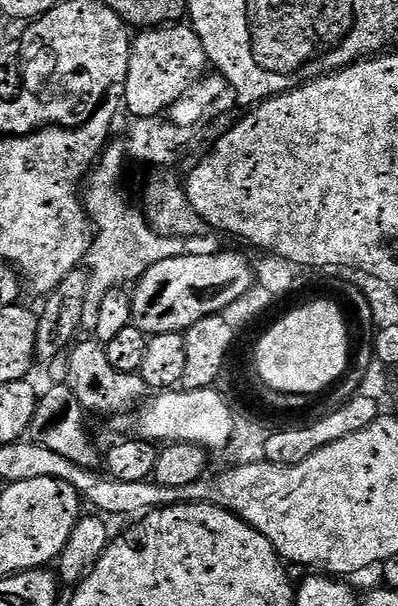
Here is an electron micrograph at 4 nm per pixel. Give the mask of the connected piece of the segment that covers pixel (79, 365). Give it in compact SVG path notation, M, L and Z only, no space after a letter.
M94 338L76 342L67 355L67 380L84 412L95 415L123 415L134 412L142 404L149 388L138 373L121 373L109 365L107 348Z

